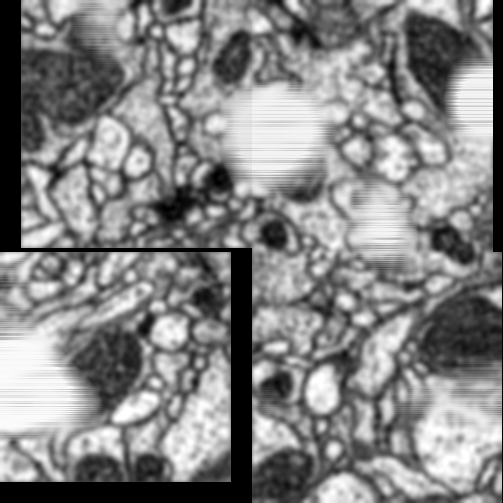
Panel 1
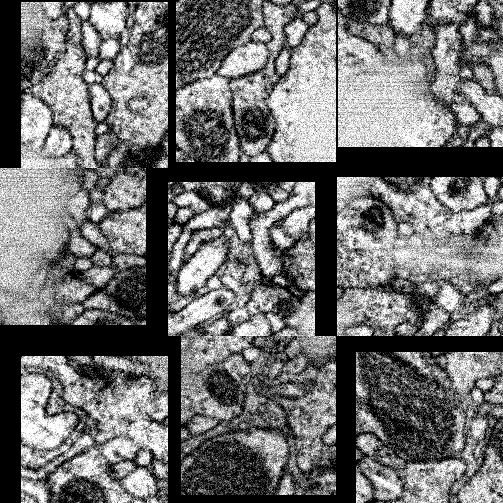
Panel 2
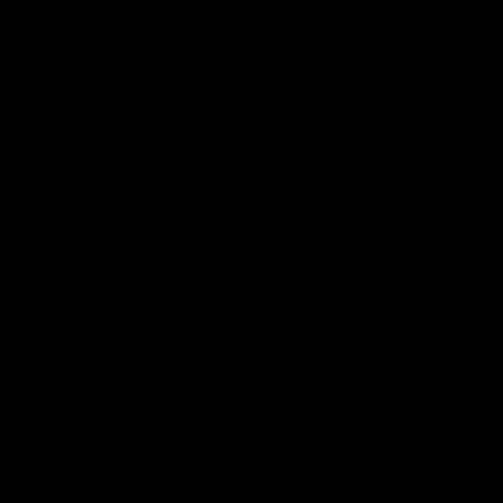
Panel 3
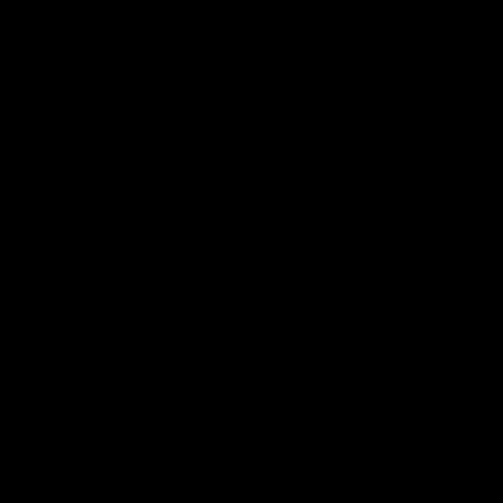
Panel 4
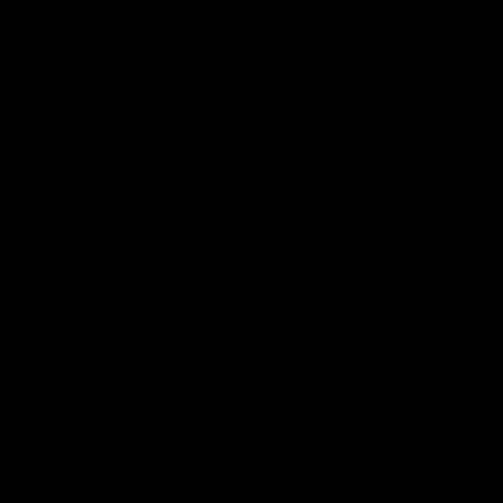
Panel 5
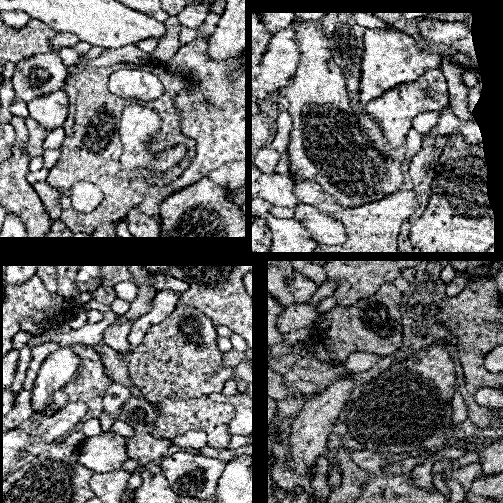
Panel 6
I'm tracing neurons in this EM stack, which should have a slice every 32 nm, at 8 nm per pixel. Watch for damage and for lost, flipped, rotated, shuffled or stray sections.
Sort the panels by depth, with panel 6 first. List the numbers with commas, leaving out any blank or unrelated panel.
6, 1, 2

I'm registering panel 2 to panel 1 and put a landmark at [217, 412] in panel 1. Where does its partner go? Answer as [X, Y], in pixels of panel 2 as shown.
[324, 67]

